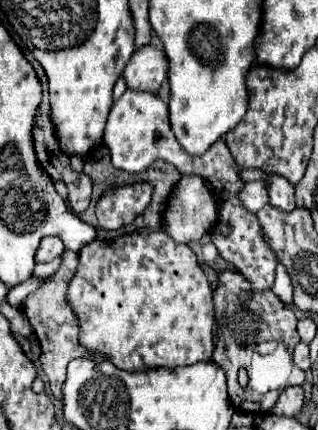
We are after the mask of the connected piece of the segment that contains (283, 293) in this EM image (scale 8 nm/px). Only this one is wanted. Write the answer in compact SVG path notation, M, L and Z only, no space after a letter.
M278 266L278 270L276 270L276 280L274 280L272 292L284 304L292 304L292 284L290 284L290 276L288 276L288 272L286 272L284 266Z

